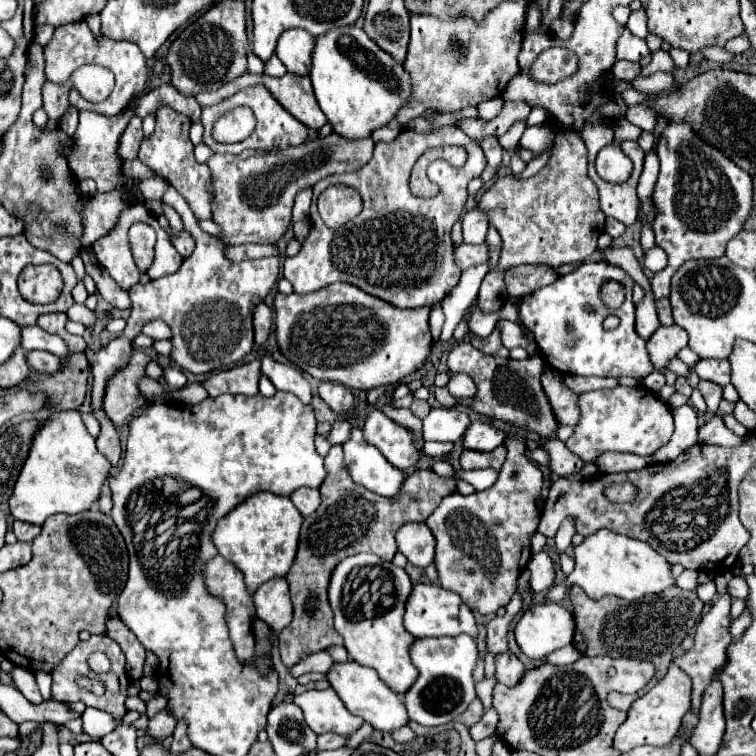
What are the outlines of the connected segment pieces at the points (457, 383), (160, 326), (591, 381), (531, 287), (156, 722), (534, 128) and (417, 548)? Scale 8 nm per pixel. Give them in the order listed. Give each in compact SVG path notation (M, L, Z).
M453 373L447 387L453 397L473 397L477 393L477 387L467 373Z
M149 321L143 327L143 333L151 339L169 339L171 337L171 329L163 321Z
M565 375L565 385L575 391L591 391L591 389L603 389L603 387L617 387L617 379L613 377L579 377L579 375Z
M523 265L505 271L505 285L509 285L511 297L523 297L555 281L555 273L547 265Z
M165 707L165 709L161 709L153 719L149 719L149 729L147 729L147 733L149 733L153 739L163 741L167 735L173 733L175 723L177 723L177 721L175 721L173 713L169 713L169 709Z
M541 123L541 125L531 125L527 127L527 131L521 137L521 147L531 149L535 153L541 153L543 149L547 149L553 143L553 135L549 131L549 123Z
M405 523L397 535L397 549L415 565L425 569L435 559L435 537L425 523Z

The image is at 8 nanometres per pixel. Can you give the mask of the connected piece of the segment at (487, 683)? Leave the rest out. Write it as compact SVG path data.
M491 677L491 679L483 679L483 681L479 681L477 683L477 697L479 697L479 701L483 703L483 711L489 711L489 707L491 707L491 693L493 693L493 685L495 685L497 681Z

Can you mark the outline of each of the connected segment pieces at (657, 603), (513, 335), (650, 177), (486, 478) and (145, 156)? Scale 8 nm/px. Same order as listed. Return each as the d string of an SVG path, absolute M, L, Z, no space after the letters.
M575 585L569 589L569 593L575 617L573 645L581 651L581 655L647 659L659 669L657 677L663 677L667 673L675 649L697 625L703 611L703 601L697 597L695 589L685 591L677 585L665 589L659 595L647 597L645 601L625 601L611 595L593 601L583 593L583 589Z
M499 319L497 321L497 329L501 331L501 339L503 339L503 345L507 349L525 347L529 351L529 355L535 355L537 353L537 345L535 343L529 343L525 337L521 337L521 327L517 323L507 321L507 319Z
M651 151L651 153L645 155L645 167L643 167L643 173L641 173L639 185L637 185L637 193L641 197L641 203L645 207L645 215L647 215L649 221L655 219L655 211L649 205L649 197L653 195L653 187L655 187L655 181L657 181L657 173L659 173L659 161L657 161L655 151Z
M457 469L457 475L463 481L471 483L477 491L489 489L497 481L497 473L493 469L485 469L485 471L465 471L465 469Z
M161 105L157 109L157 125L151 137L145 137L139 149L139 161L143 161L151 171L155 171L155 175L165 177L179 193L189 203L191 211L195 213L195 217L199 221L211 219L213 217L213 201L215 195L211 195L213 189L213 179L211 179L211 171L205 163L197 163L193 157L193 143L189 139L189 127L191 127L191 119L187 115L181 115L177 111L173 111L171 107Z

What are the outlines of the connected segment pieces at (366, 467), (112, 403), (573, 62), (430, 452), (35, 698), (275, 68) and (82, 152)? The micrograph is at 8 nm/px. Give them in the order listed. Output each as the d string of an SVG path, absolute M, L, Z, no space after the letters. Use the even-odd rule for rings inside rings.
M359 427L351 429L351 437L343 443L343 453L347 471L355 483L381 497L395 497L405 473L395 469L377 447L369 445Z
M133 349L127 365L111 375L111 379L107 379L103 393L103 411L113 423L119 425L127 421L127 417L131 417L145 405L145 399L139 397L137 381L145 375L147 363L149 357L143 351Z
M551 47L541 53L537 63L530 70L530 75L536 81L553 84L577 71L577 57L563 47ZM539 67L539 70L535 70Z
M425 441L423 445L423 453L427 457L443 457L453 449L453 443L437 443L437 441Z
M15 667L11 671L11 677L13 677L13 683L15 687L25 695L27 701L31 701L33 705L39 705L43 699L41 699L41 693L37 689L37 683L35 683L35 675L27 669L21 669L21 667Z
M273 55L273 57L265 63L265 73L279 77L279 75L285 75L285 73L287 73L287 69L285 69L285 65L279 61L279 57L277 57L277 55Z
M93 111L79 113L79 125L77 125L75 135L71 137L71 151L69 151L71 153L69 169L77 181L93 179L97 183L97 191L111 191L117 187L121 179L121 165L123 165L117 153L119 139L131 117L133 117L133 111L123 111L119 113L119 117L103 117Z

